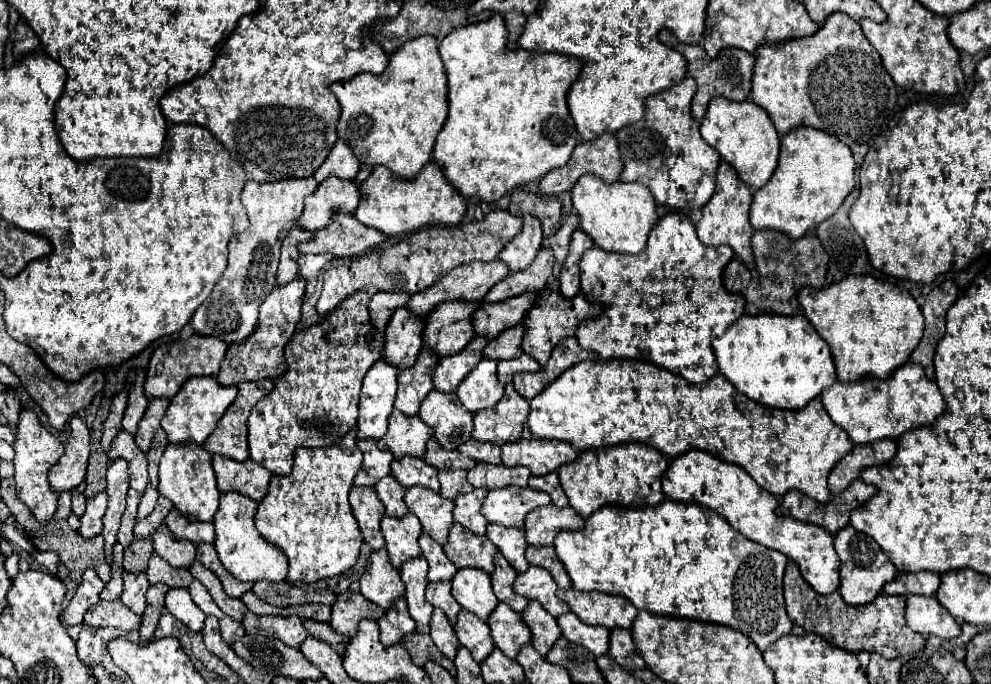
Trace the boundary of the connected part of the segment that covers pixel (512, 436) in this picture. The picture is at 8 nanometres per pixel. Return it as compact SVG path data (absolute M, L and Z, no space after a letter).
M506 384L506 392L502 400L486 410L474 414L474 438L482 442L508 444L516 442L522 436L526 418L528 418L528 402L514 390L512 384Z

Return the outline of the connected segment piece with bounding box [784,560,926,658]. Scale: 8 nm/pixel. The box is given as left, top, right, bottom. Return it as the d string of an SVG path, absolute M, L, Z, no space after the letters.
M788 560L786 576L784 576L784 600L790 620L796 626L802 626L806 632L822 636L826 642L846 650L846 652L876 652L884 658L896 658L904 654L912 654L924 648L926 640L908 628L904 618L906 598L904 596L888 596L880 594L874 602L866 606L846 606L838 592L822 596L816 594L814 588L802 578L798 566Z

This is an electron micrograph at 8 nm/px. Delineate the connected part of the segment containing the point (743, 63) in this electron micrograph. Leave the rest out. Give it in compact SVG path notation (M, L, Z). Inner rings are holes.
M662 30L660 34L660 40L664 44L670 42L670 46L674 50L678 50L686 62L688 62L688 74L696 80L698 84L698 92L692 100L692 116L700 122L706 114L706 108L708 108L708 102L716 96L724 96L726 100L732 100L732 102L744 102L750 98L750 90L752 90L752 68L754 68L754 54L746 52L746 50L740 50L740 48L724 48L716 58L708 58L708 54L704 52L702 46L690 46L690 44L682 44L680 40L674 38L674 34L670 30Z

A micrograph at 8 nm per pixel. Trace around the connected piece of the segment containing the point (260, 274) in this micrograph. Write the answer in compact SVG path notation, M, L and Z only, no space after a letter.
M290 178L278 182L254 182L248 180L240 198L248 212L250 226L238 238L228 244L228 268L214 286L212 294L194 312L192 326L198 334L222 338L226 344L242 342L254 330L258 322L258 306L276 286L276 270L280 258L280 244L286 234L296 228L296 220L302 216L304 198L318 188L314 178Z

